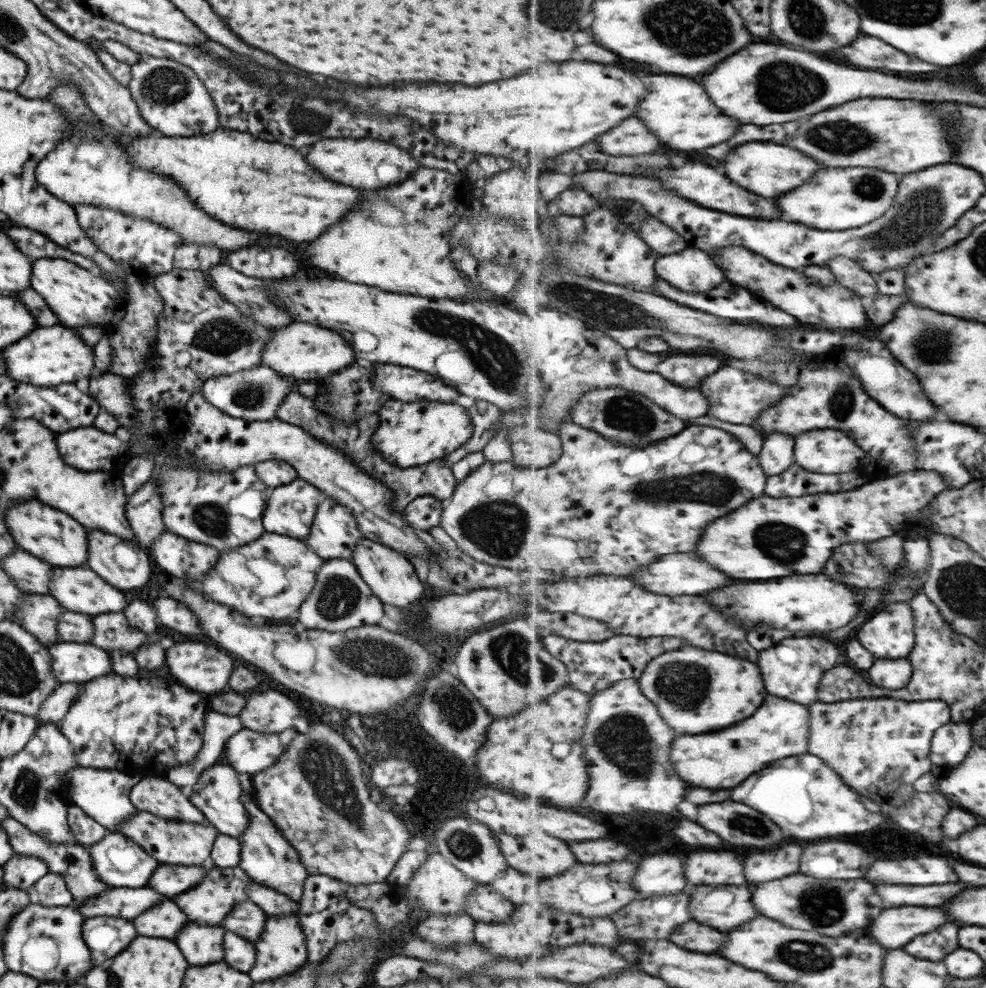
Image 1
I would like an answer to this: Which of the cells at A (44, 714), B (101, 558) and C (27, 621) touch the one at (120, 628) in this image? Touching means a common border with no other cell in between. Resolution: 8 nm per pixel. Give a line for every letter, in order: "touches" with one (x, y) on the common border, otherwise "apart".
A: apart
B: apart
C: apart

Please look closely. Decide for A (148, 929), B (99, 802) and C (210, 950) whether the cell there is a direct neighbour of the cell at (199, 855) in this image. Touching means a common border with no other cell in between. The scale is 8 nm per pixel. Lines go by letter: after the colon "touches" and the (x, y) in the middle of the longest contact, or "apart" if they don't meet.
A: apart
B: touches (126, 820)
C: apart

